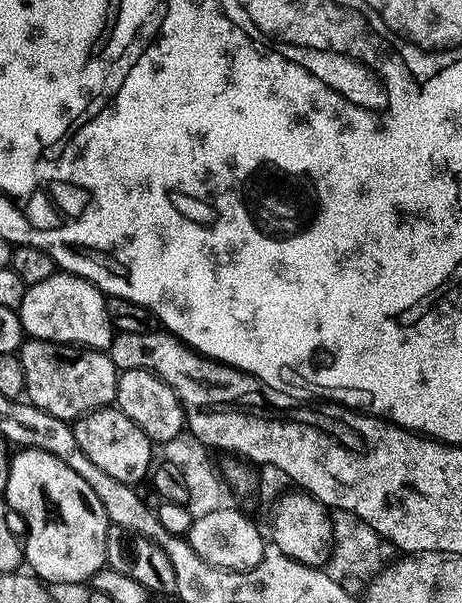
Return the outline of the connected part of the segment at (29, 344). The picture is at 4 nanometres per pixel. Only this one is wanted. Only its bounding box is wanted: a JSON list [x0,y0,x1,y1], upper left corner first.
[17,338,120,420]

